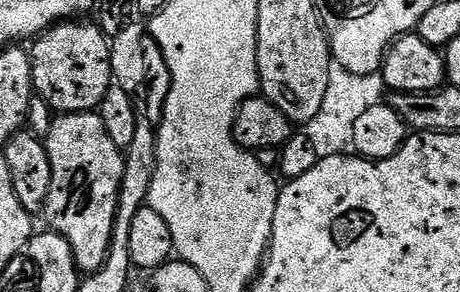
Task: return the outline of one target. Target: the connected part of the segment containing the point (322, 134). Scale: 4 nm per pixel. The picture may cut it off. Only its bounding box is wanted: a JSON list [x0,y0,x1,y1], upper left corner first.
[305,61,386,160]

